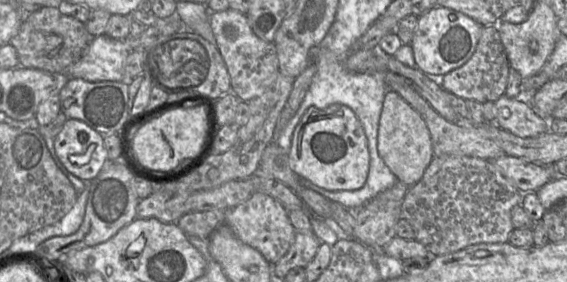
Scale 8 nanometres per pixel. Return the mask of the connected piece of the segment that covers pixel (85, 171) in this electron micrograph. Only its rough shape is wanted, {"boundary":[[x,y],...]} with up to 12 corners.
{"boundary":[[67,119],[55,152],[74,176],[92,181],[108,160],[103,135]]}

